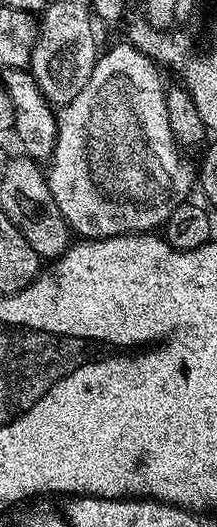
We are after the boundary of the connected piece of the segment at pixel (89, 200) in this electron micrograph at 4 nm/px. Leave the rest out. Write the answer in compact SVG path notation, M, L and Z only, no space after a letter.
M129 42L118 44L99 55L96 66L92 70L92 78L88 78L88 86L72 98L72 102L61 109L58 116L58 141L54 154L48 161L46 181L52 190L52 198L56 198L56 206L60 206L60 214L79 237L88 240L99 240L109 236L129 236L131 234L150 234L161 229L166 220L176 210L176 206L187 203L191 199L190 191L196 188L196 168L189 164L182 155L183 149L174 141L172 126L168 126L168 110L166 109L166 88L162 84L163 73L159 65L143 54Z

